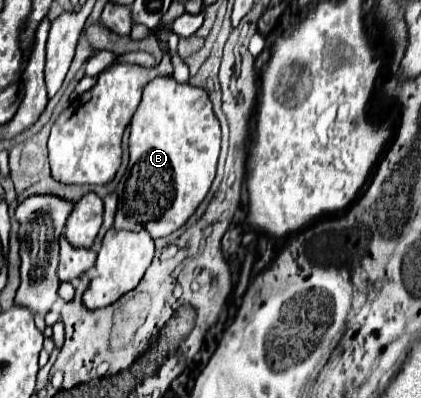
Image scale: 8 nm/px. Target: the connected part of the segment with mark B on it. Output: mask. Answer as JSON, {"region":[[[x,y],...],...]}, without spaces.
{"region":[[[170,75],[152,79],[146,85],[142,101],[130,123],[130,165],[126,179],[120,179],[116,189],[118,211],[114,225],[118,229],[132,229],[132,231],[140,231],[138,227],[148,229],[152,239],[166,237],[176,229],[180,229],[210,191],[210,185],[216,177],[220,141],[222,141],[220,123],[212,111],[212,103],[206,91],[190,83],[178,83]]]}

